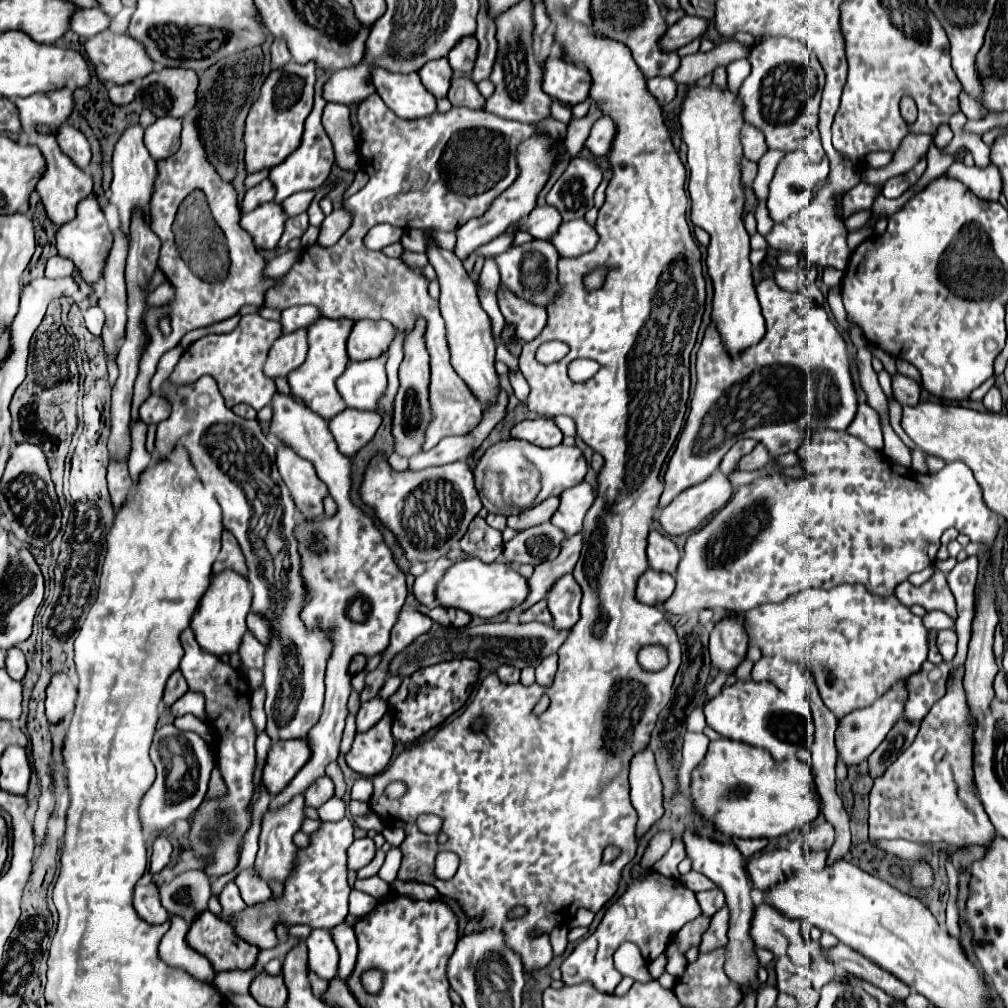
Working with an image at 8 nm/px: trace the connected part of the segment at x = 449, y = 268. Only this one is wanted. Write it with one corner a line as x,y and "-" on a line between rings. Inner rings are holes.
430,238
428,246
426,246
426,256
438,274
440,312
442,312
442,318
446,320
450,362
452,362
454,370
458,372
458,376
472,388
472,392
476,392
476,396
480,396
480,400
484,404
488,404
488,400
492,400
492,396
496,396
496,388
500,384
498,374
494,370
496,342
492,336
490,318
478,302
474,280
468,276
468,272
462,266
462,260
452,250
436,248
434,240

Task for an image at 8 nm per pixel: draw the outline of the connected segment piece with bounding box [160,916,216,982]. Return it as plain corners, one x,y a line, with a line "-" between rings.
172,916
170,920
172,920
172,926
164,934
164,940
160,942
160,958
168,966
186,970
190,976
194,976
200,982
212,982
216,974
212,964
208,964
208,960
200,956
196,950
188,948
188,942
186,942
188,924
184,924
184,920
176,920
176,916

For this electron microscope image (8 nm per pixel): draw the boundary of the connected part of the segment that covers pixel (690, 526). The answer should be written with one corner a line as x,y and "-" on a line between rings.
714,472
708,480
692,486
692,488
686,488
684,492
680,492
666,508
662,508
660,516
658,516
658,524
662,528
662,532
666,536
678,536
678,534
688,534
696,528
700,528
712,514
716,514
728,500
730,496
734,494
734,488
732,484
724,478
724,474
720,472

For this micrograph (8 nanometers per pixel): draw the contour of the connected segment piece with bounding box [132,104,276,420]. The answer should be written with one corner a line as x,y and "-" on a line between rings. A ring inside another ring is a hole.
196,104
192,112
188,112
188,116
184,118
180,150
174,156
158,162
158,176
150,200
150,214
152,214
150,226
162,244
158,268
166,274
170,284
176,288
176,296
170,304
148,310
146,328
150,332
150,344
140,358
140,368
134,382
132,420
138,418
140,404
150,396
148,384
156,372
160,356
166,350
174,348
186,332
200,326
210,326
214,322
238,314
240,306
244,304
252,304
260,312
264,308
264,296
268,288
276,284
274,278
264,276
264,268
268,260
254,248
252,236
240,226
238,194
234,186
224,182
206,158
206,150
198,130
200,114
202,108
-
162,316
170,318
172,332
168,336
164,336
158,326

